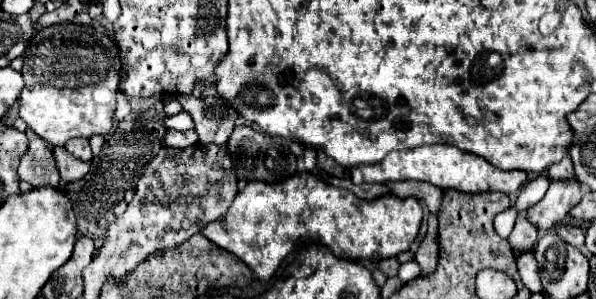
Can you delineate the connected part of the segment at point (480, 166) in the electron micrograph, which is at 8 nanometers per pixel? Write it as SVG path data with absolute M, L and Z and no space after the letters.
M434 144L434 146L418 146L412 150L404 150L404 152L390 152L380 164L364 164L364 166L354 166L350 168L350 180L354 184L362 184L362 182L396 182L396 180L422 180L422 182L430 182L442 190L446 188L454 188L460 192L518 192L526 180L528 174L522 170L512 170L512 172L504 172L500 168L494 168L492 164L488 164L484 158L464 152L456 146L444 146L444 144Z

